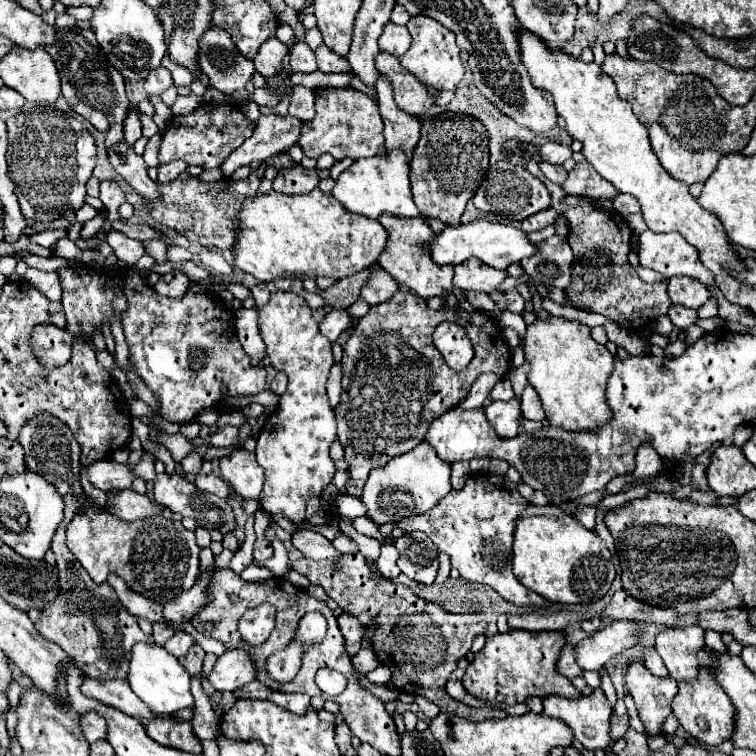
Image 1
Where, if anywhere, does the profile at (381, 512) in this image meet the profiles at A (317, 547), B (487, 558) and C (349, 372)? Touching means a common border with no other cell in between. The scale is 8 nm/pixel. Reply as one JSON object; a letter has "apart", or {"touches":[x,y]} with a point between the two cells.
{"A":"apart","B":{"touches":[425,511]},"C":{"touches":[387,463]}}

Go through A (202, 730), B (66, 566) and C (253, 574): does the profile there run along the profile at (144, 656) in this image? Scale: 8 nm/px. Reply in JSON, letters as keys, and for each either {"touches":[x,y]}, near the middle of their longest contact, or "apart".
{"A":{"touches":[191,693]},"B":{"touches":[131,654]},"C":"apart"}

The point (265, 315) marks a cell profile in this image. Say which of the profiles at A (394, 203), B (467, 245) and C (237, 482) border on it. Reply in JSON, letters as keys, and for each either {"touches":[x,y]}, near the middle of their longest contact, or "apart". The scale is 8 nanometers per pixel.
{"A":"apart","B":"apart","C":{"touches":[263,472]}}

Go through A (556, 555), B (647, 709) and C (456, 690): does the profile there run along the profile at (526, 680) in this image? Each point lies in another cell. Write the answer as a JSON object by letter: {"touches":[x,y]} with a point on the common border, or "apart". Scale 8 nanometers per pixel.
{"A":"apart","B":"apart","C":{"touches":[467,689]}}

